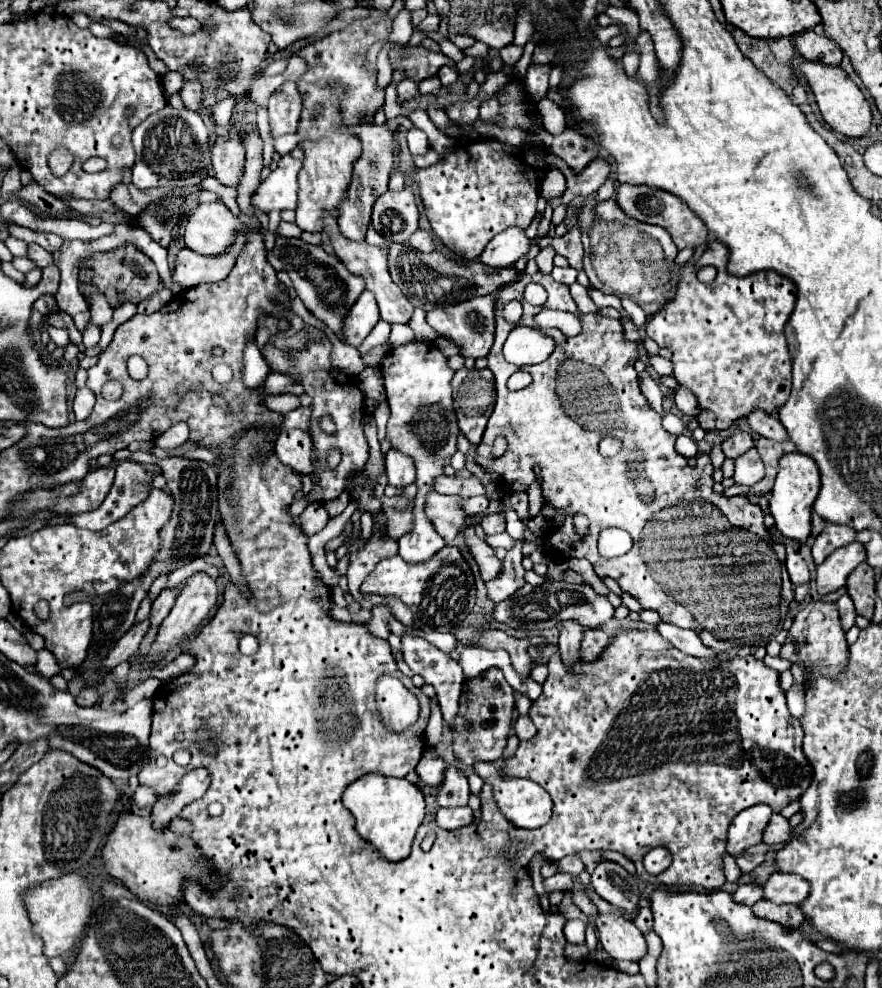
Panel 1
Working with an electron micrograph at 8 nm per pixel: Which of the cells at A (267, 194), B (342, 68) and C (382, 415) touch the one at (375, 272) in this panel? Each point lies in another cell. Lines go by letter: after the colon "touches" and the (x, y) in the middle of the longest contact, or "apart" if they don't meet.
A: apart
B: touches (324, 220)
C: apart

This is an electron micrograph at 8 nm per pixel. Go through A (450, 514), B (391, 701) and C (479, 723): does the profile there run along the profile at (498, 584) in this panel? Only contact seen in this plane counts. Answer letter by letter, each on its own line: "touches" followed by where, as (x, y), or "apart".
A: apart
B: apart
C: apart

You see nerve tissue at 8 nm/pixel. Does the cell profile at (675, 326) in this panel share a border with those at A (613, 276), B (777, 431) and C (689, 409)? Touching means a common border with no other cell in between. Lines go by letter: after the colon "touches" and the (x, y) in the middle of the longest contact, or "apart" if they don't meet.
A: touches (672, 297)
B: touches (758, 409)
C: touches (693, 395)

